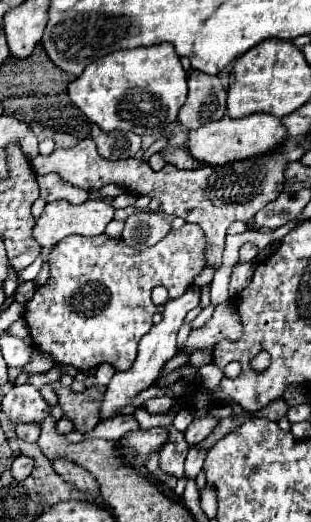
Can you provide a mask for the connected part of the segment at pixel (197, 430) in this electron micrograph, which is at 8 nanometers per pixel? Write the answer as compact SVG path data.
M207 413L201 419L193 419L193 423L187 427L185 431L185 439L189 445L195 445L199 441L203 441L209 433L213 433L213 429L219 425L219 419L213 417L211 413Z

